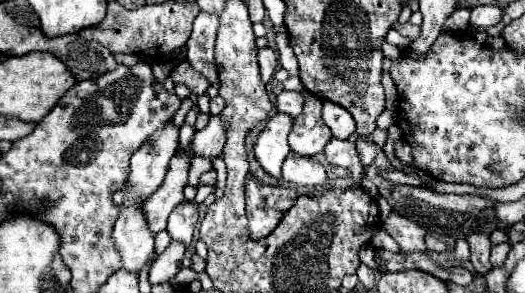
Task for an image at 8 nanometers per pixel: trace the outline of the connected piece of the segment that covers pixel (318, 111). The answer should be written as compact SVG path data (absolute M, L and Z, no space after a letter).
M302 92L306 98L304 112L294 118L292 134L288 136L290 148L302 156L316 156L324 152L324 146L330 142L328 126L322 120L322 100L310 92Z

